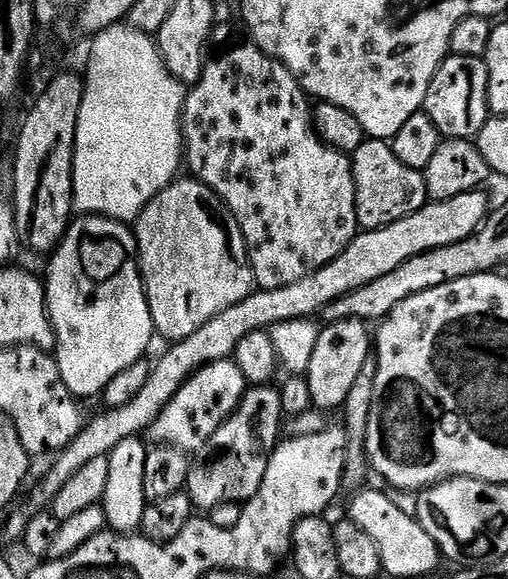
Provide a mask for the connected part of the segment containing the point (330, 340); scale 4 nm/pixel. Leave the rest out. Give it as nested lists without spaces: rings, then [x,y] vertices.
[[[357,319],[330,321],[324,327],[326,329],[321,334],[316,334],[307,372],[311,399],[318,410],[340,410],[356,377],[359,376],[359,371],[363,368],[363,363],[367,363],[371,355],[371,329],[366,322]]]

